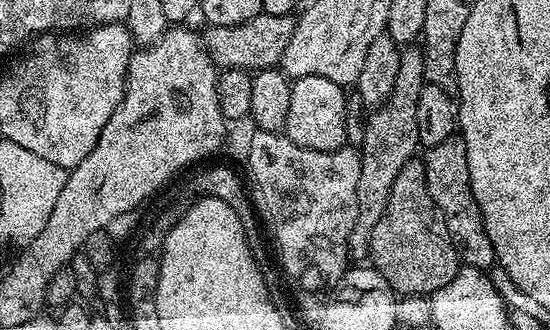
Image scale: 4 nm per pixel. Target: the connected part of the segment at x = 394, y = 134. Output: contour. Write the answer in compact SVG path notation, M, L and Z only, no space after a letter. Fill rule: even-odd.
M401 49L398 76L394 79L394 92L390 92L390 96L384 101L383 106L373 109L365 121L365 142L359 148L358 220L354 220L354 228L350 232L349 259L364 260L369 257L370 236L374 232L374 224L378 224L378 220L382 220L382 216L386 212L386 204L390 200L390 188L394 188L394 179L398 177L402 164L417 157L420 146L418 96L422 96L424 85L426 83L424 81L423 49Z

